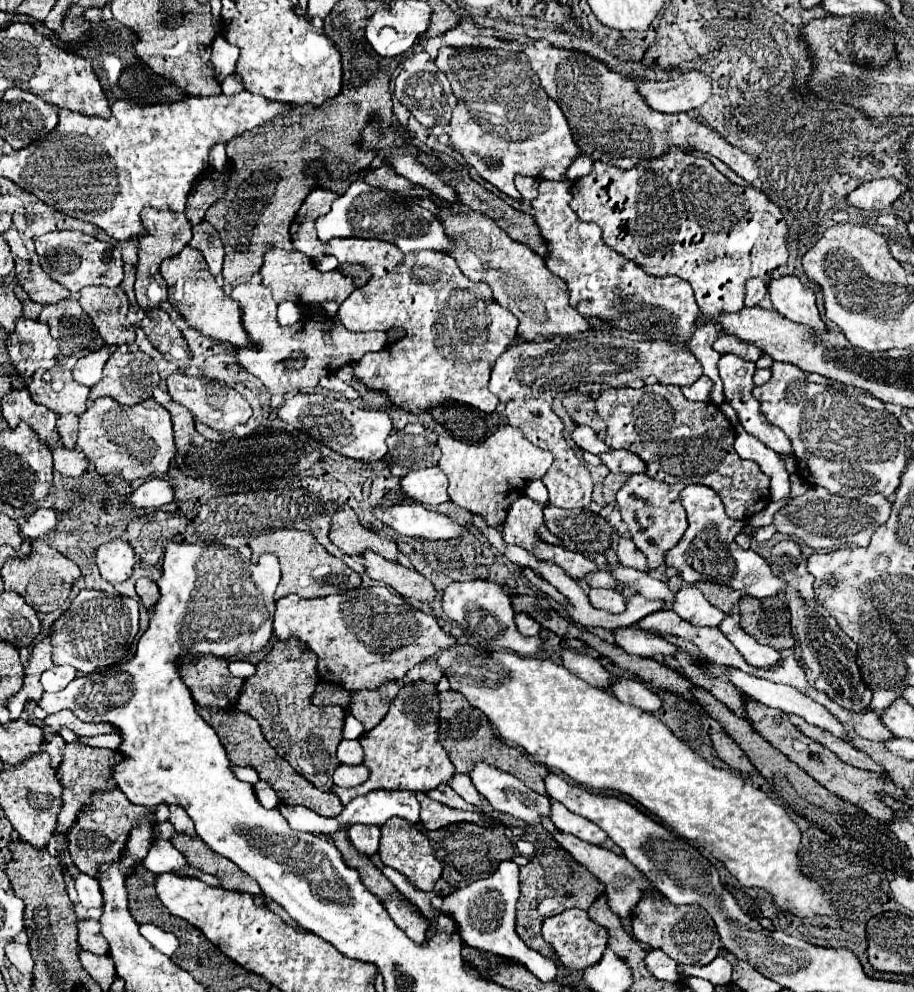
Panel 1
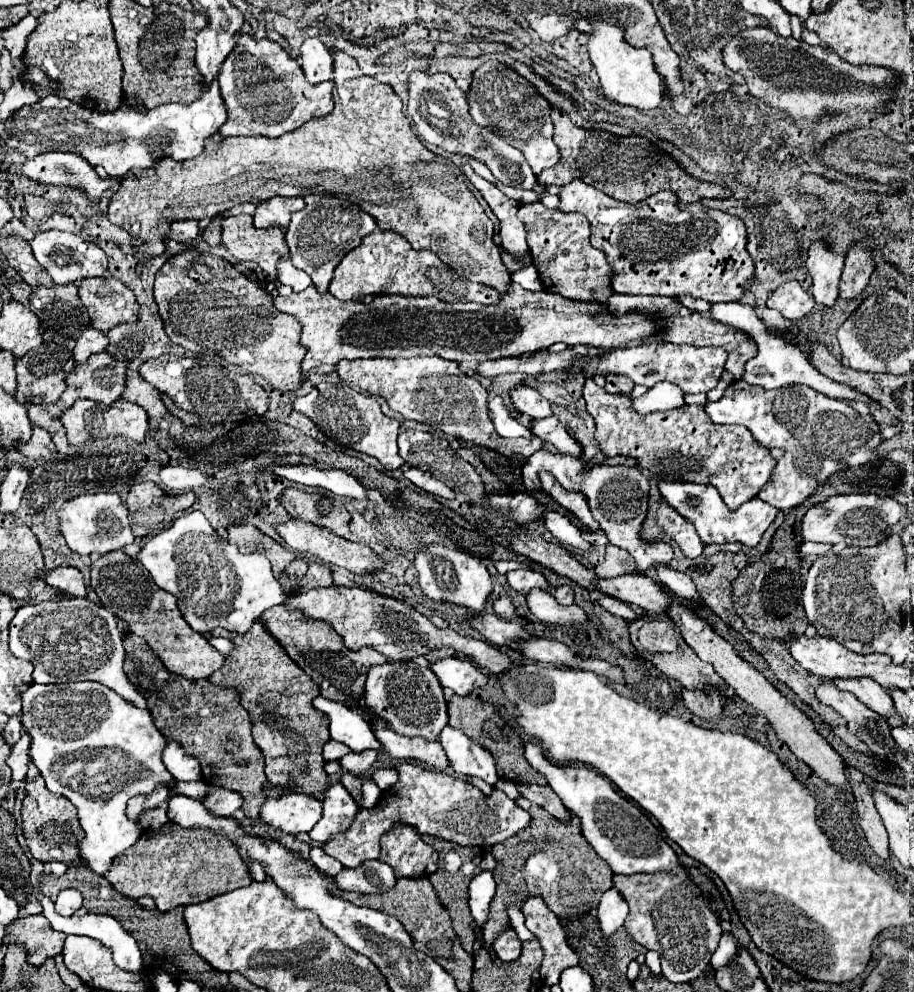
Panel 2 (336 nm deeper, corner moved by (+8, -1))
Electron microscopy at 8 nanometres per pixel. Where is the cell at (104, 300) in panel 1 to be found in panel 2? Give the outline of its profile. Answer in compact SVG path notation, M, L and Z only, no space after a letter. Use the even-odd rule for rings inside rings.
M112 276L82 280L78 294L90 314L92 326L102 332L108 332L118 324L136 322L138 318L138 302L134 294Z

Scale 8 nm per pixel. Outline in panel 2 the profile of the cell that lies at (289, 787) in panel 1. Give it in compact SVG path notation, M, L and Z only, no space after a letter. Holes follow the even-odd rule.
M126 634L124 636L124 652L126 652L124 672L126 672L128 680L136 686L136 690L146 698L156 728L166 738L174 738L174 740L182 742L182 748L186 750L186 754L200 762L202 780L206 784L222 786L226 790L238 792L244 798L244 804L242 804L244 816L256 820L262 802L266 802L266 796L264 796L264 790L262 790L262 784L266 782L264 756L262 756L260 748L254 744L254 740L252 740L250 716L240 706L238 692L234 688L216 686L208 678L204 678L204 680L186 680L186 678L180 678L178 674L170 674L166 670L166 666L162 664L162 660L158 658L158 654L154 654L154 650L146 644L146 640L136 636L136 634Z

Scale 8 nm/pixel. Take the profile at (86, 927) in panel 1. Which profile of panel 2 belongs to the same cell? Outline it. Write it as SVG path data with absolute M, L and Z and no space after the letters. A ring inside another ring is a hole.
M26 916L12 924L12 932L4 936L2 944L20 944L24 946L26 960L32 966L42 966L48 958L54 958L62 952L66 936L62 932L50 930L50 922L38 916Z

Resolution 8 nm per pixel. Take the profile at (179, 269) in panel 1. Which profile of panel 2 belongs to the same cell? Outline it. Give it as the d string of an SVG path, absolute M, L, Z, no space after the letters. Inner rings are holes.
M186 250L170 258L156 274L154 298L158 304L158 312L164 320L164 330L174 344L194 354L218 354L230 364L236 364L250 374L266 378L278 390L298 390L304 384L300 368L306 354L306 348L300 344L302 324L290 314L278 312L272 304L272 296L256 282L248 280L224 258L208 256L200 250Z

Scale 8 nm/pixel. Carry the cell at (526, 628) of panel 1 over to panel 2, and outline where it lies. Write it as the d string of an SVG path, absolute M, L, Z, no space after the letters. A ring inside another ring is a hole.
M498 596L492 600L492 608L494 612L500 616L500 618L506 618L510 620L512 614L514 614L514 606L512 606L512 600L508 596Z

